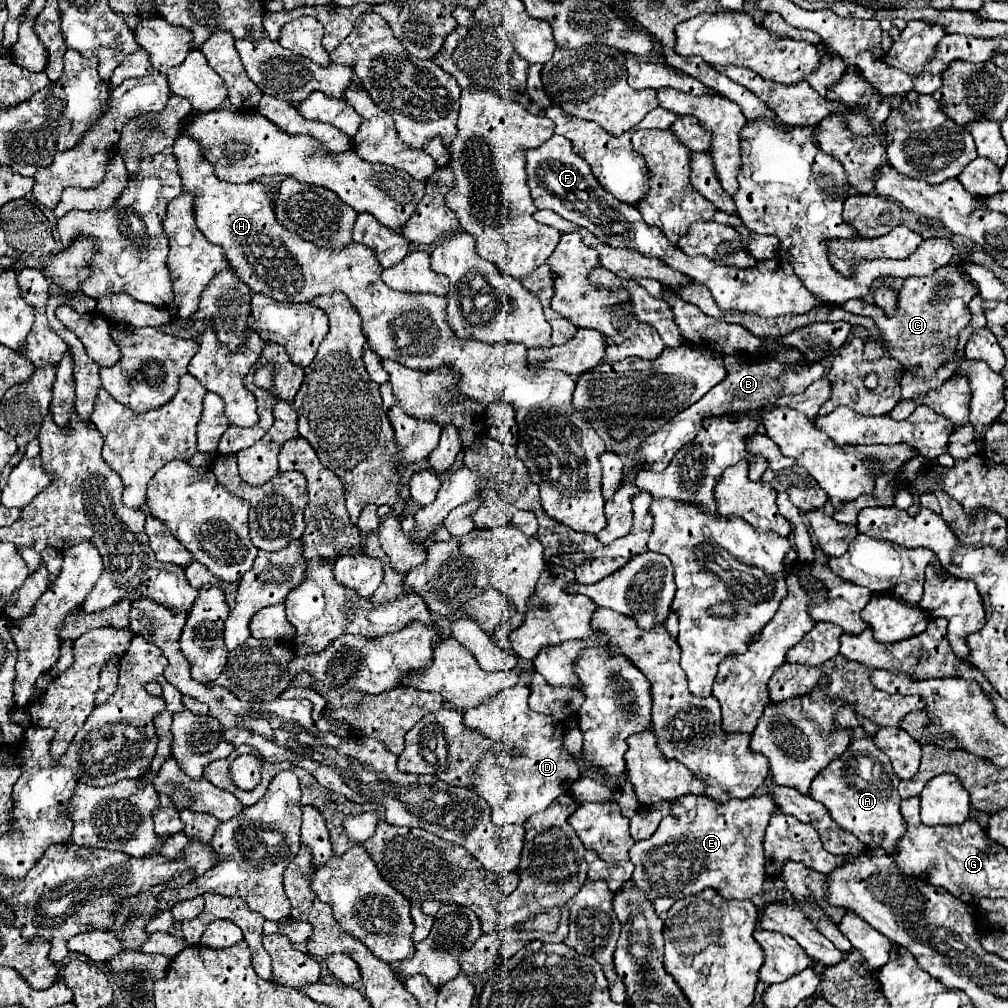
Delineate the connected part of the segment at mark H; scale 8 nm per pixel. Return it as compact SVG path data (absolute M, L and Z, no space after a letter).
M178 134L174 156L178 160L182 190L196 196L196 226L212 244L222 246L228 264L252 292L266 294L274 300L310 302L314 296L340 290L362 316L364 336L380 358L396 360L420 372L446 364L460 372L460 394L464 398L478 400L482 406L498 398L508 400L516 408L520 426L516 454L528 468L530 480L540 486L544 512L576 532L598 534L606 528L602 468L598 464L598 456L602 456L606 446L590 422L572 406L572 392L576 388L572 376L548 368L528 368L526 346L516 342L492 346L478 340L458 340L446 324L446 296L388 288L380 278L382 266L376 254L362 244L352 242L342 250L326 250L290 234L278 224L272 212L266 184L230 184L218 180L212 164L202 160L200 146L188 140L186 134Z

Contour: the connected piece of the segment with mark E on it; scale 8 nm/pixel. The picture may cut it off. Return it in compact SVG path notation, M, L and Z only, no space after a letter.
M756 794L748 800L730 800L726 804L716 804L708 796L680 796L672 802L672 810L662 818L658 830L648 838L640 840L630 850L630 860L634 864L632 880L634 884L648 892L656 912L664 916L670 906L686 896L698 894L704 888L716 890L724 898L750 900L762 892L764 884L764 850L762 840L770 816L778 810L770 794Z

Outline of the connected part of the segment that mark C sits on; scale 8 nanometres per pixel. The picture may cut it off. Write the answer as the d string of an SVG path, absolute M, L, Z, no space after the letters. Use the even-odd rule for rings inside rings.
M946 264L938 268L932 276L926 278L906 278L902 288L898 290L898 306L892 316L886 316L878 306L866 304L860 300L844 302L846 310L858 312L862 316L870 316L878 330L884 334L884 342L866 340L866 358L874 360L878 356L894 356L906 370L912 370L920 378L930 378L940 366L956 362L954 346L958 332L970 324L970 300L978 294L978 286L970 280L968 274L958 270L956 264ZM888 344L890 350L882 346Z

